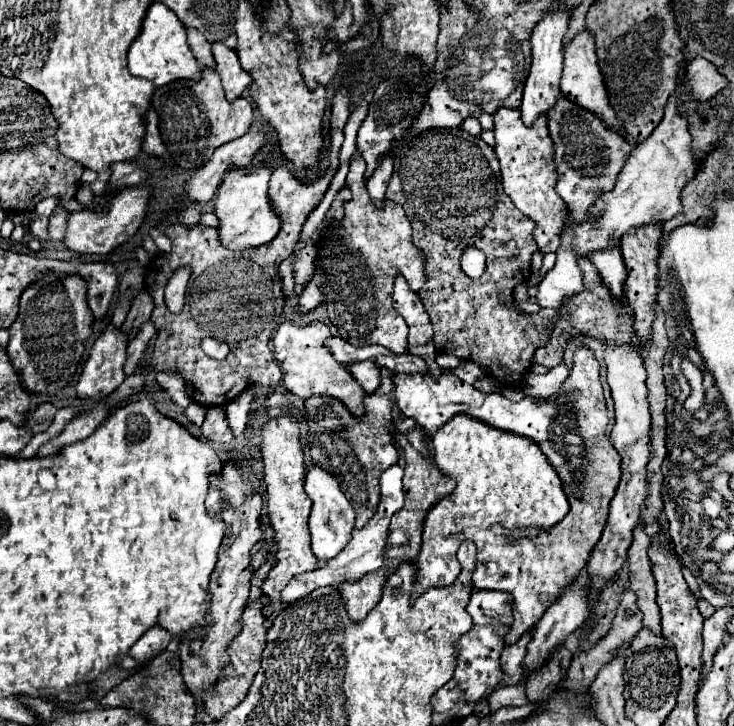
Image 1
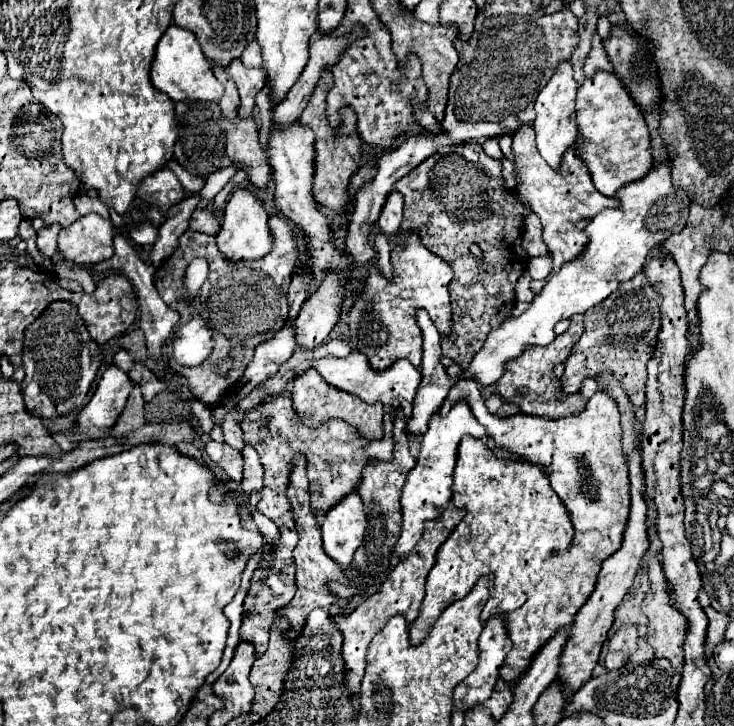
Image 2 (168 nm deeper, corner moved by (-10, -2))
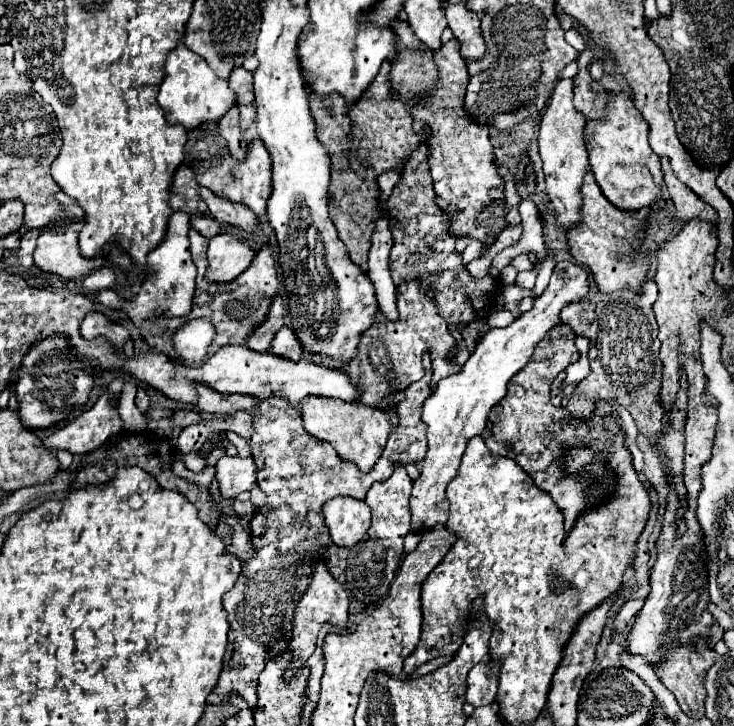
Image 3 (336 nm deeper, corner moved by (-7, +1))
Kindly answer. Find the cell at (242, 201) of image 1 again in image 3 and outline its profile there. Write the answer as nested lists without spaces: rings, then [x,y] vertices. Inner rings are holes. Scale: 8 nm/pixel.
[[[233,233],[215,235],[213,239],[209,239],[209,267],[205,271],[205,279],[209,283],[231,283],[249,267],[253,257],[253,249]]]

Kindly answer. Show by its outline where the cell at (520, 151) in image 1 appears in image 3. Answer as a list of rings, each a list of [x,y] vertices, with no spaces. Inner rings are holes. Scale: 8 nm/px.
[[[591,171],[585,175],[583,197],[585,201],[581,209],[581,223],[571,229],[567,237],[571,255],[579,265],[591,271],[601,293],[613,293],[619,289],[631,289],[635,293],[641,293],[641,285],[647,281],[651,263],[647,259],[647,233],[641,233],[641,237],[637,237],[637,233],[639,225],[645,225],[645,221],[649,221],[649,209],[621,213],[621,209],[617,209],[605,199]]]

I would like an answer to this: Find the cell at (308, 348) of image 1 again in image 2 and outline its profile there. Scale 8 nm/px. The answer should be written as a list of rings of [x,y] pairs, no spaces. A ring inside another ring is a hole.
[[[308,368],[306,372],[302,372],[294,378],[290,396],[294,400],[294,408],[300,416],[312,416],[316,420],[316,422],[306,422],[310,426],[318,426],[320,420],[342,418],[342,420],[350,422],[352,426],[356,426],[360,430],[360,434],[368,440],[382,438],[382,434],[384,434],[384,428],[382,428],[384,406],[382,404],[366,404],[364,400],[352,396],[350,392],[340,392],[340,388],[332,388],[330,384],[324,384],[322,376],[314,368]]]

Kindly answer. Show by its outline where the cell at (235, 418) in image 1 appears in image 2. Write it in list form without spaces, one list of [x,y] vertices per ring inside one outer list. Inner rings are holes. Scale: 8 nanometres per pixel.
[[[244,444],[242,454],[244,454],[244,480],[240,482],[240,486],[248,496],[254,490],[262,490],[262,466],[256,450],[250,448],[250,444]]]

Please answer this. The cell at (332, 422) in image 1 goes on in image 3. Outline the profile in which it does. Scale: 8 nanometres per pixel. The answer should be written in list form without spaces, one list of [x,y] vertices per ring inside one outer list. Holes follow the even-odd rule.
[[[397,465],[391,479],[383,483],[375,483],[365,497],[365,503],[373,511],[373,525],[367,531],[365,539],[349,549],[347,569],[345,569],[345,589],[353,601],[359,601],[361,607],[379,605],[387,589],[391,587],[395,573],[399,569],[403,557],[403,539],[411,529],[411,513],[409,513],[409,493],[411,493],[411,479],[403,465]]]

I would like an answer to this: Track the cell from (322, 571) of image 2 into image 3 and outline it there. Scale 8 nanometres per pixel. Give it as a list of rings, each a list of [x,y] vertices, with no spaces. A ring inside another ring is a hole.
[[[319,561],[315,565],[315,573],[313,573],[313,579],[311,579],[311,585],[309,585],[307,593],[297,603],[293,641],[291,641],[293,655],[299,661],[307,661],[313,655],[315,645],[317,645],[317,635],[319,635],[323,623],[329,623],[329,625],[345,629],[347,627],[347,607],[349,607],[349,597],[347,597],[345,589],[337,583],[335,577],[331,577],[331,573],[327,571],[327,565],[323,561]]]

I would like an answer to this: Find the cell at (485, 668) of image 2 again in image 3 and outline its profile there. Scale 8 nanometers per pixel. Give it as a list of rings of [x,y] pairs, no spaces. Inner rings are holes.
[[[489,659],[477,663],[471,671],[469,671],[469,679],[467,679],[467,703],[471,703],[473,707],[481,707],[481,705],[489,705],[493,703],[495,695],[497,695],[497,681],[499,681],[499,667],[497,663],[489,665]]]

